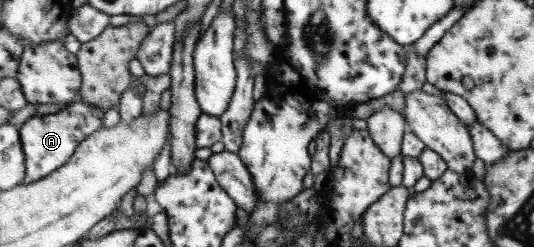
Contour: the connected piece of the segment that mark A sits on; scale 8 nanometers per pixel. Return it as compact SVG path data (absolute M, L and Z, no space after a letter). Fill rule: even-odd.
M84 100L76 101L52 114L34 115L19 127L26 155L27 171L25 182L30 184L46 178L64 166L76 152L78 146L86 141L93 132L100 131L104 124L104 111L101 107Z

